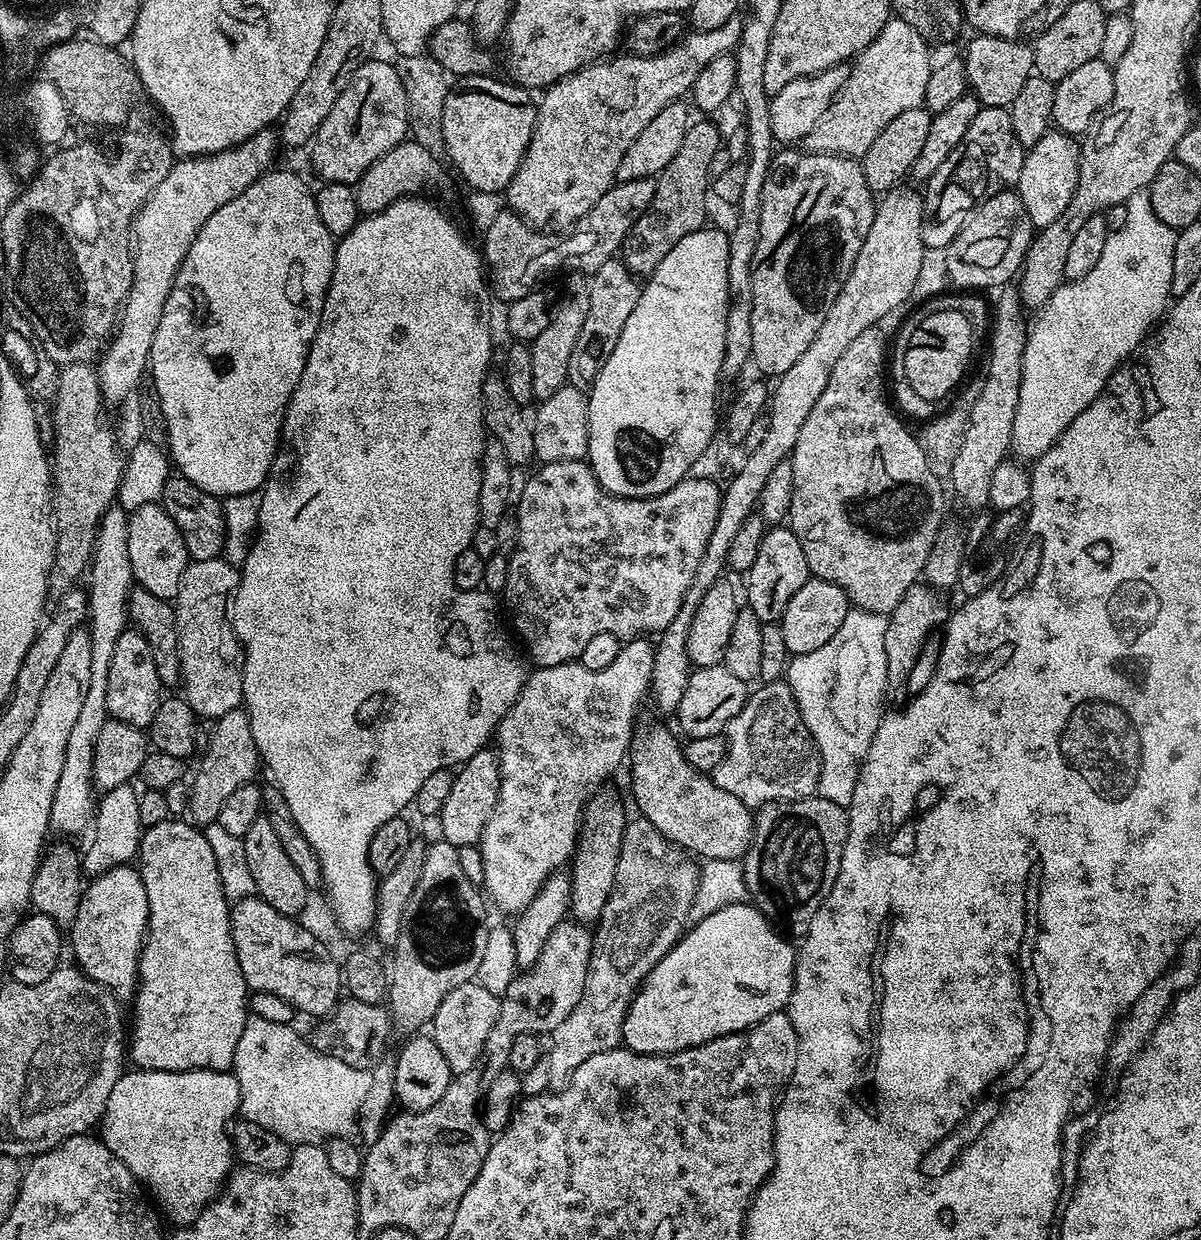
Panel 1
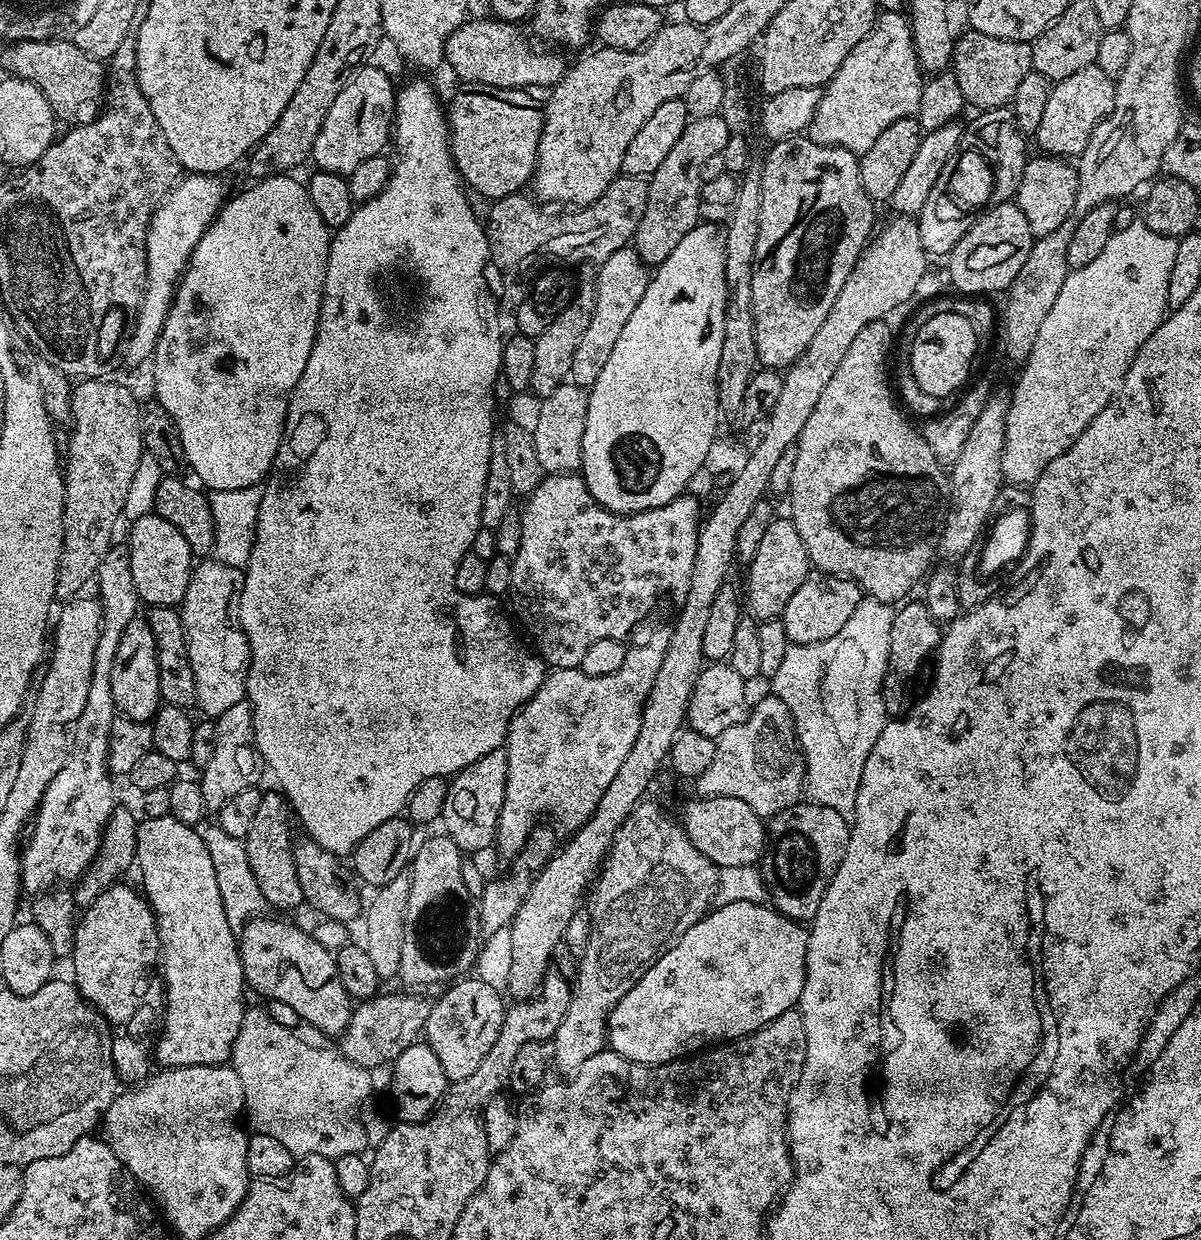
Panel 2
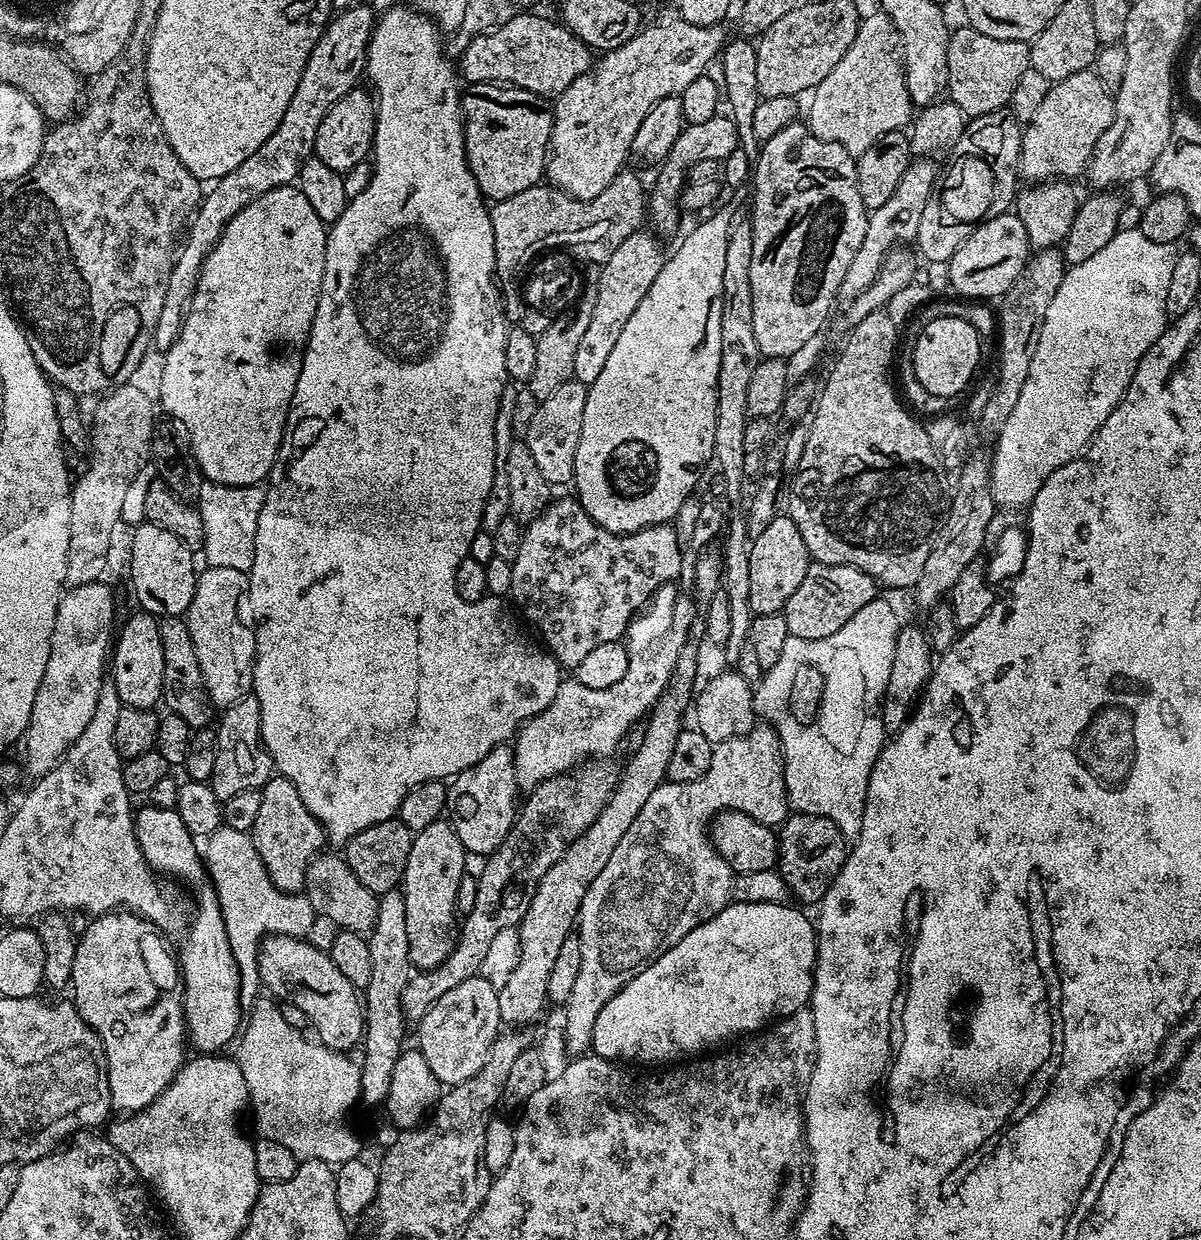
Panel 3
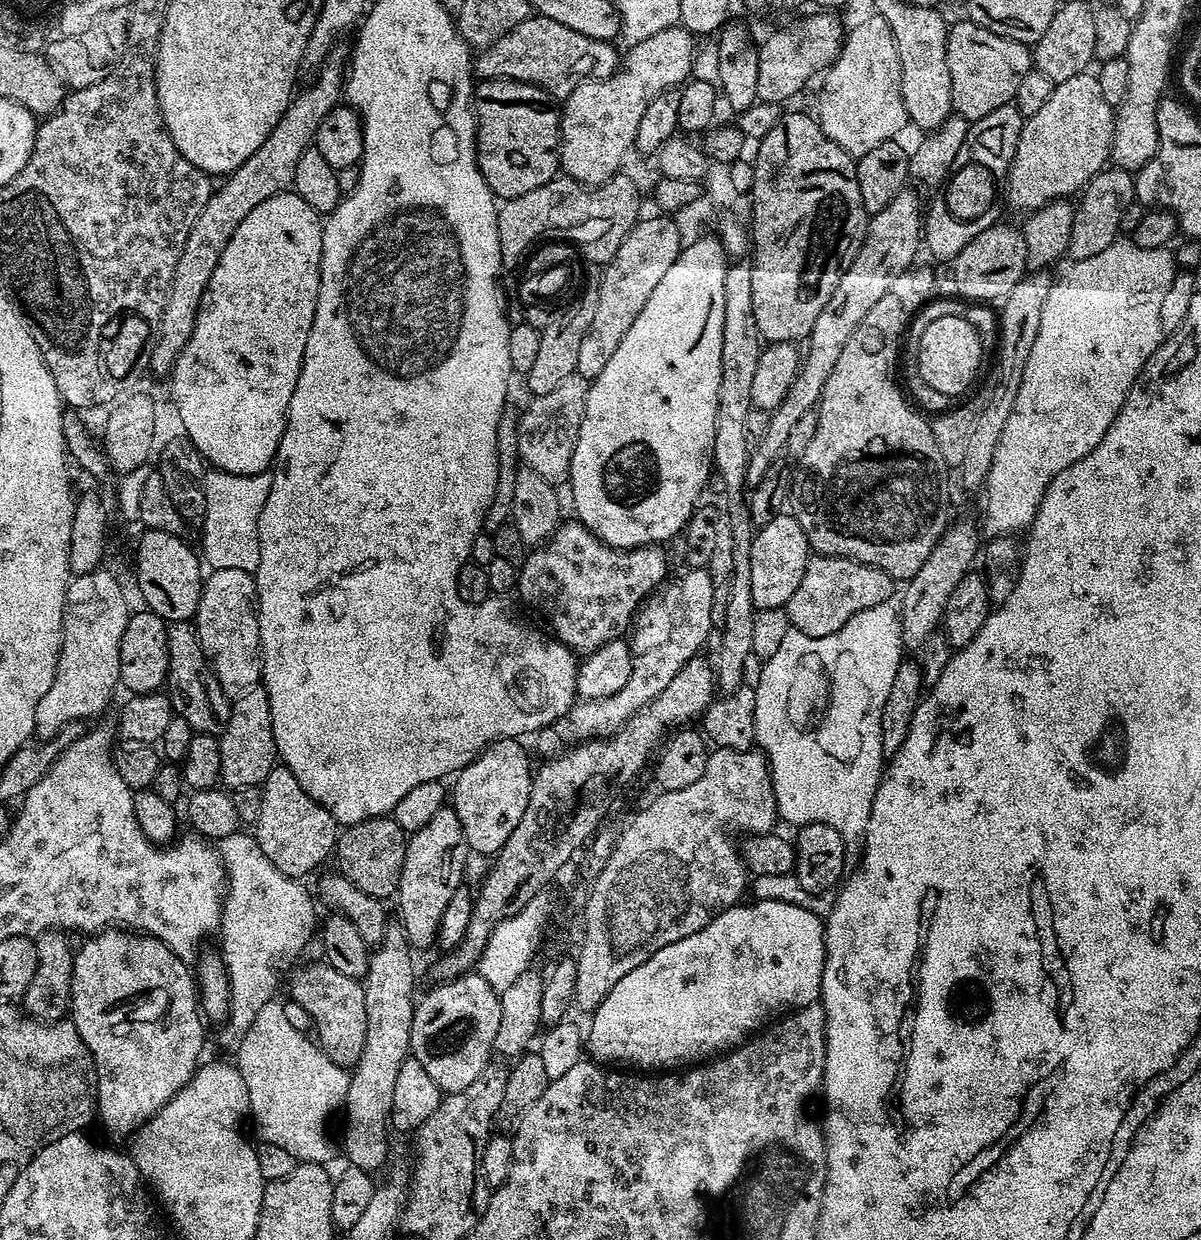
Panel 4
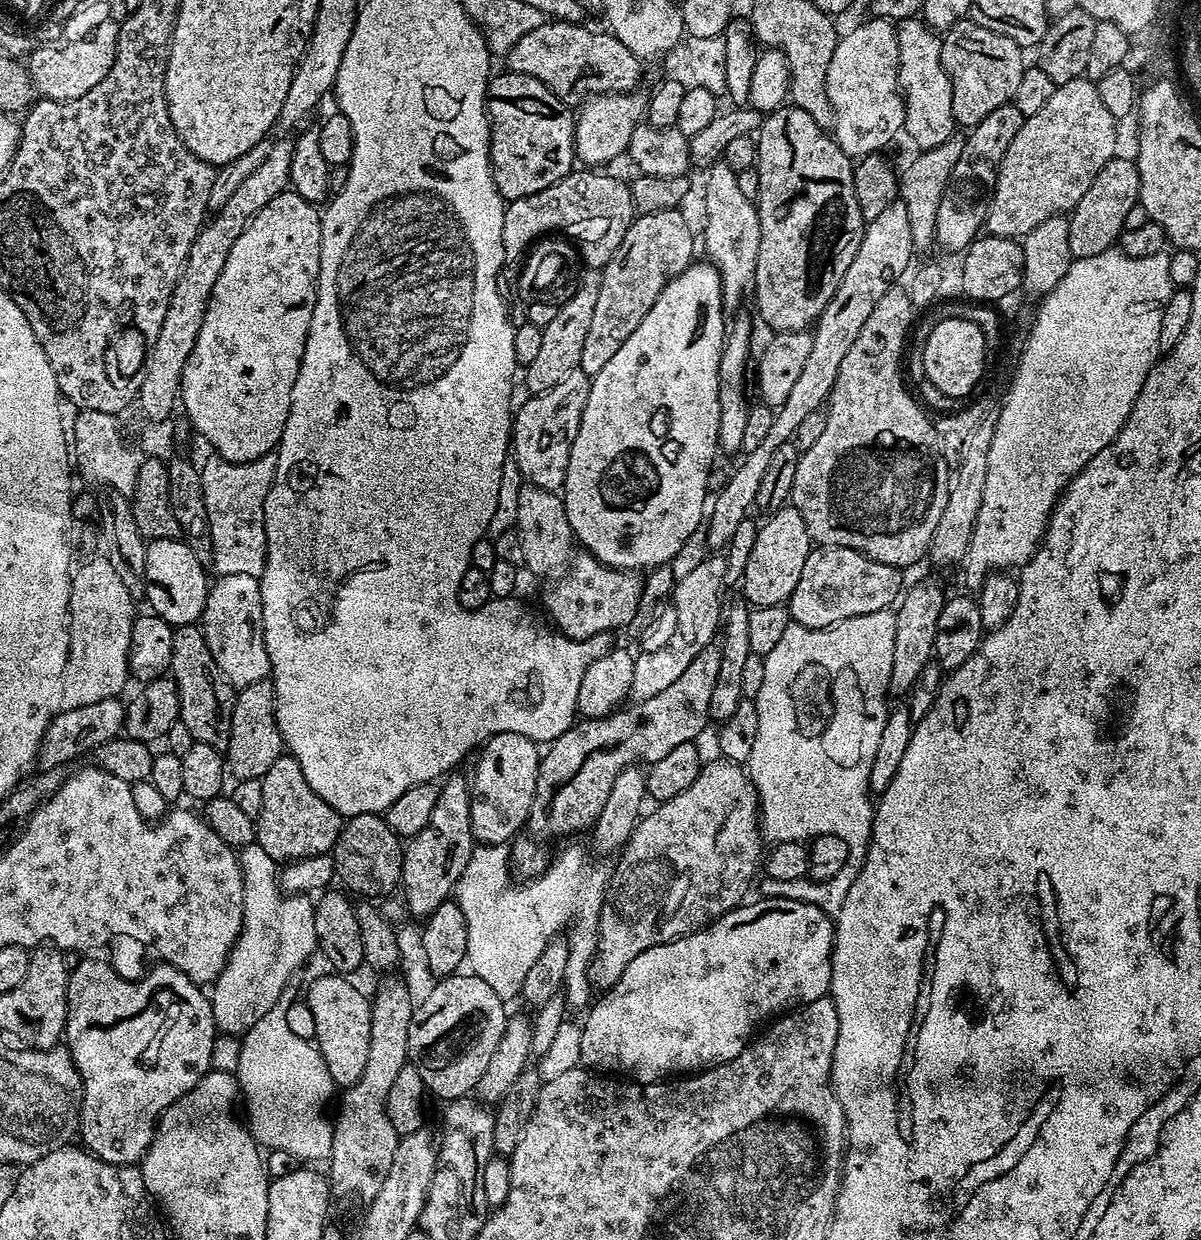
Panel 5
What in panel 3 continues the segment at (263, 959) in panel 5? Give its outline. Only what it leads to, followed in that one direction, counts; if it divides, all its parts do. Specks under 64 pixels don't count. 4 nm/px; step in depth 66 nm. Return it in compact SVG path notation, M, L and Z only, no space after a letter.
M221 826L207 836L205 844L208 845L203 845L202 859L210 883L216 889L222 918L226 922L226 938L230 938L230 950L234 950L234 962L240 975L240 1006L247 1010L257 999L259 992L256 991L262 988L256 961L261 940L266 934L307 937L308 898L303 894L278 890L274 882L270 882L270 874L266 874L266 866L262 866L262 858L258 858L251 832Z

